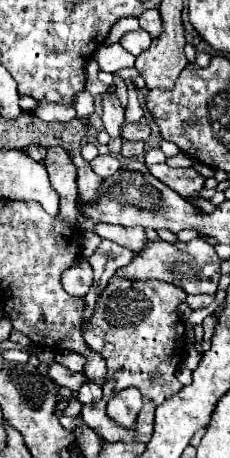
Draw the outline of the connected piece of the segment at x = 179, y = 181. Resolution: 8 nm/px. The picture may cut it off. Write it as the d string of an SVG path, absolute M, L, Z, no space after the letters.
M152 164L148 170L154 174L154 178L160 178L160 182L184 198L198 196L198 192L204 188L204 178L194 168L170 168L166 164Z

